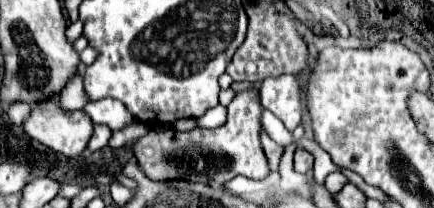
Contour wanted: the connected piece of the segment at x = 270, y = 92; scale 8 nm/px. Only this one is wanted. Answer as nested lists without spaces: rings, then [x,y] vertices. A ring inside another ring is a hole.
[[[283,74],[281,78],[267,78],[259,86],[261,90],[261,104],[271,110],[287,130],[295,130],[301,122],[303,98],[301,98],[301,84],[295,76]]]

